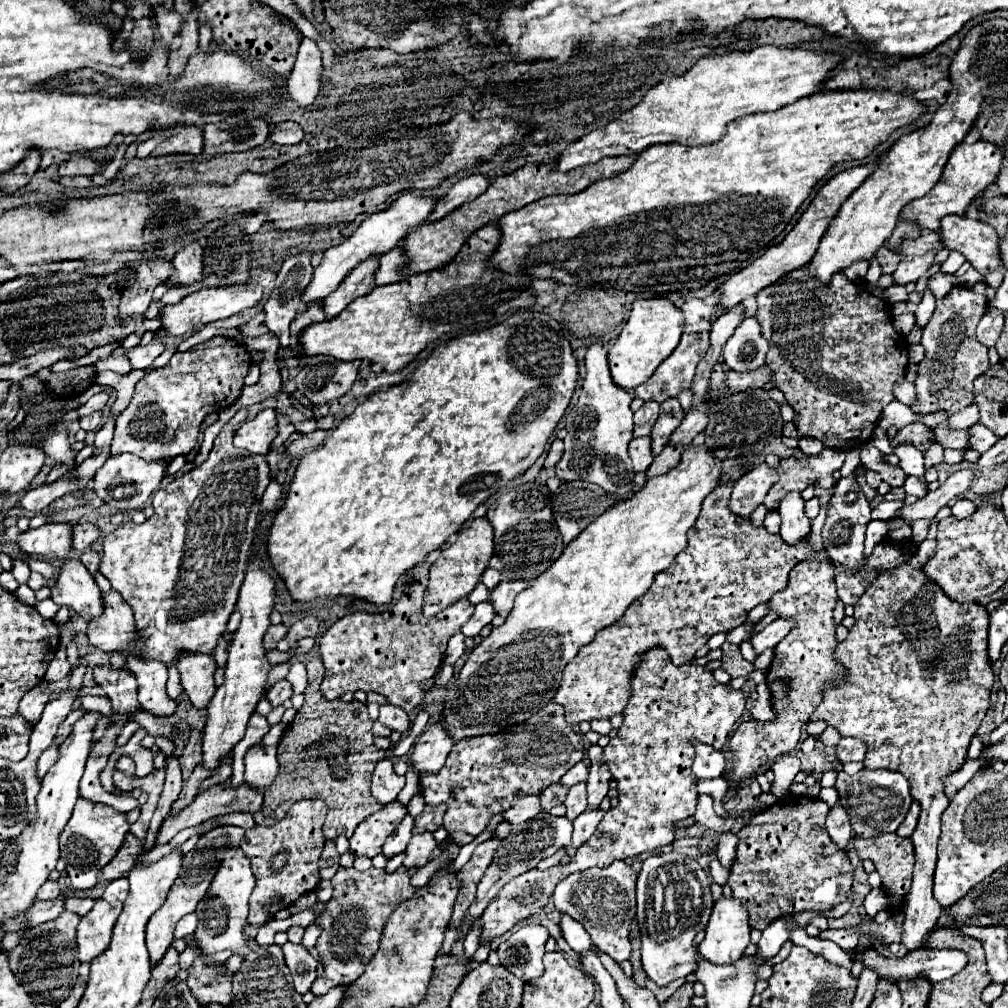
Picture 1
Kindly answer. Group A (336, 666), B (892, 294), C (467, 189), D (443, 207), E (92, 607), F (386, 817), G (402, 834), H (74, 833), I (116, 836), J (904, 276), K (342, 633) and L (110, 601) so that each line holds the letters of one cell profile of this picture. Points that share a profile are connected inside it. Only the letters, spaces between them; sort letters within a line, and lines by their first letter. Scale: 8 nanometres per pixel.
A K
B
C D
E
F
G
H I
J
L

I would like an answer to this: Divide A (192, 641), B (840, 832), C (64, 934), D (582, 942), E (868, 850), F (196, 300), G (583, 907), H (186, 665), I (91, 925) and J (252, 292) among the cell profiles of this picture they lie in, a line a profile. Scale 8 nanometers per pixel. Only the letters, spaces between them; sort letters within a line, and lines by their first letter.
A
B
C
D
E
F J
G
H
I

